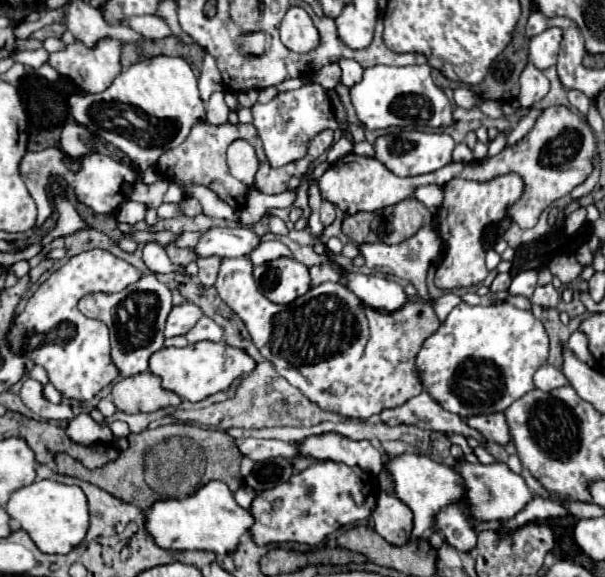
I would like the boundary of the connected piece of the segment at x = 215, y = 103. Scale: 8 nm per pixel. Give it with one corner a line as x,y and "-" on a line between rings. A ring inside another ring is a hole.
216,91
212,93
210,101
206,103
206,111
208,111
208,123
210,125
222,125
228,121
228,105
224,103
224,91

